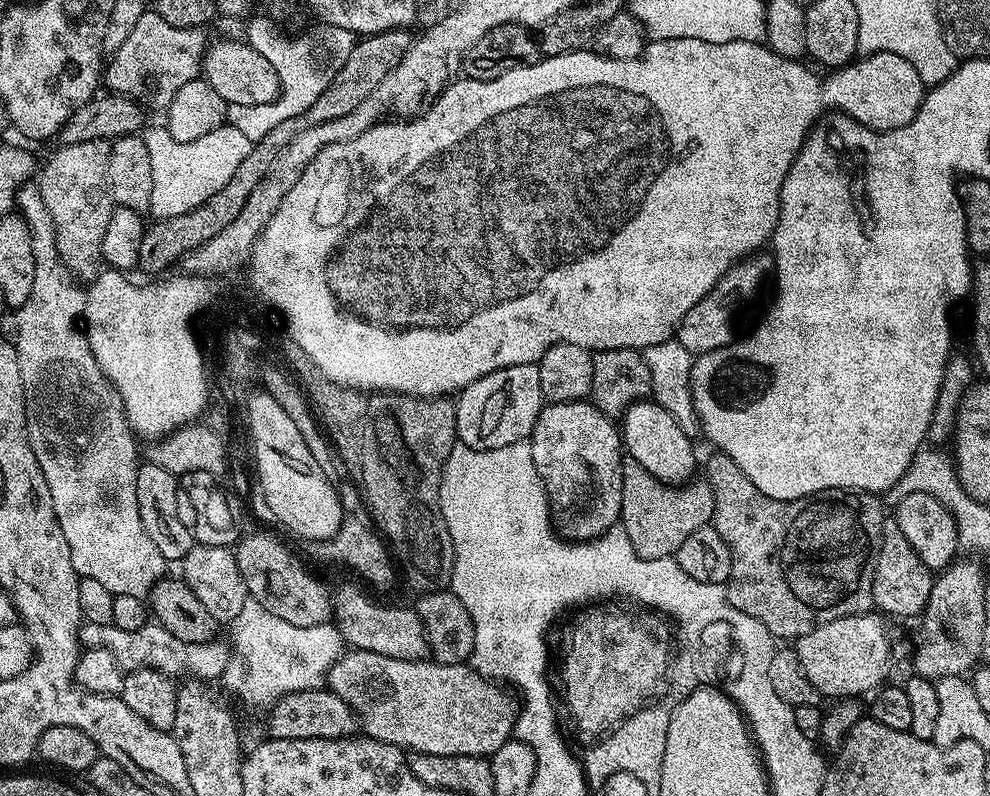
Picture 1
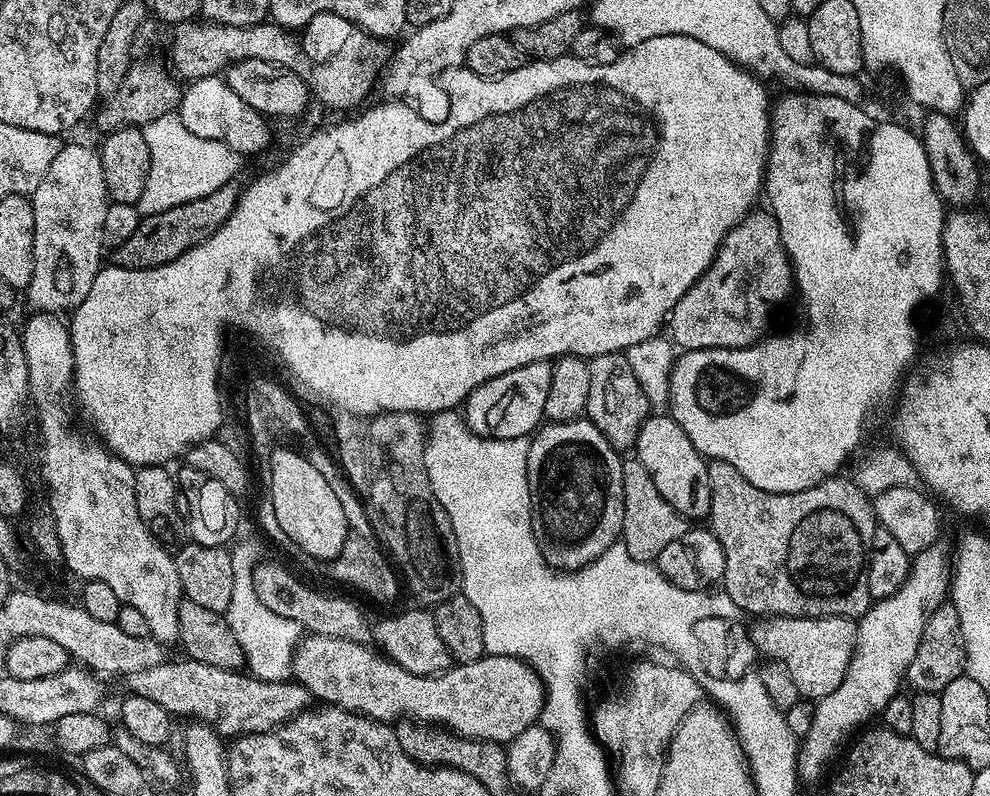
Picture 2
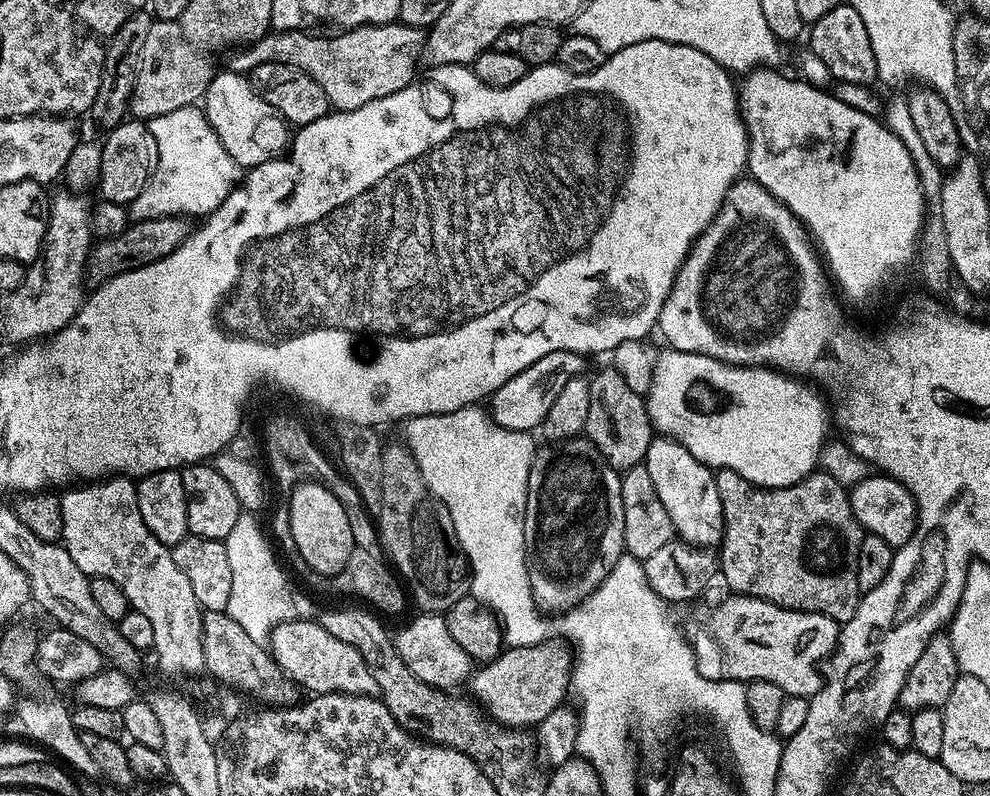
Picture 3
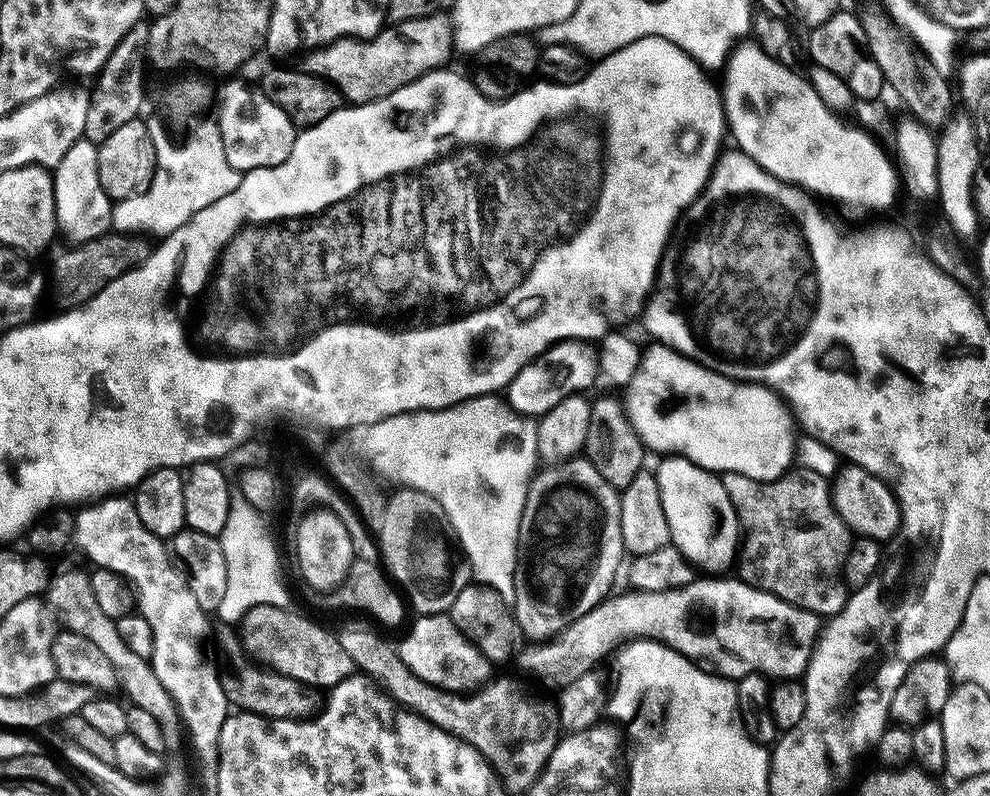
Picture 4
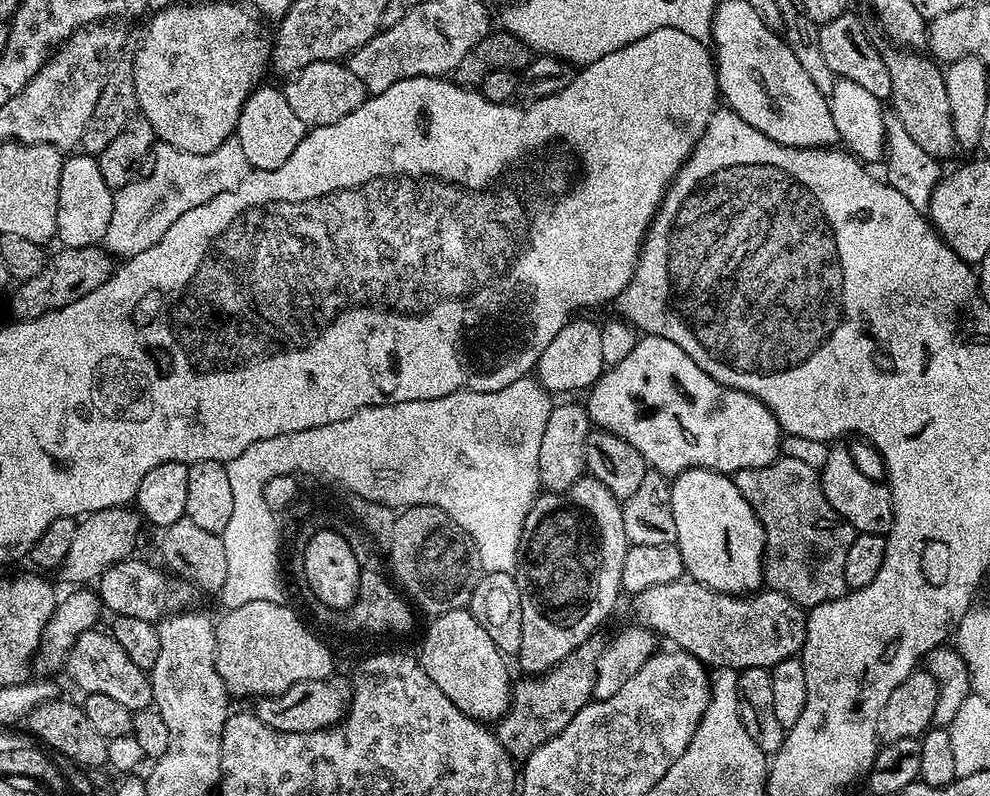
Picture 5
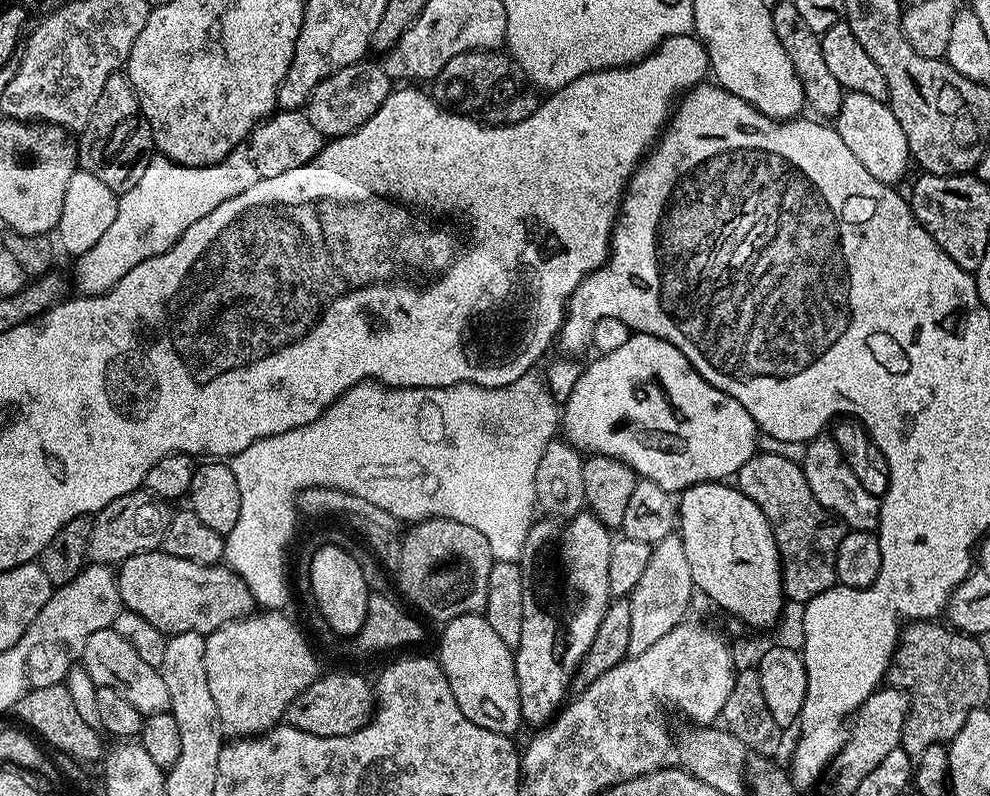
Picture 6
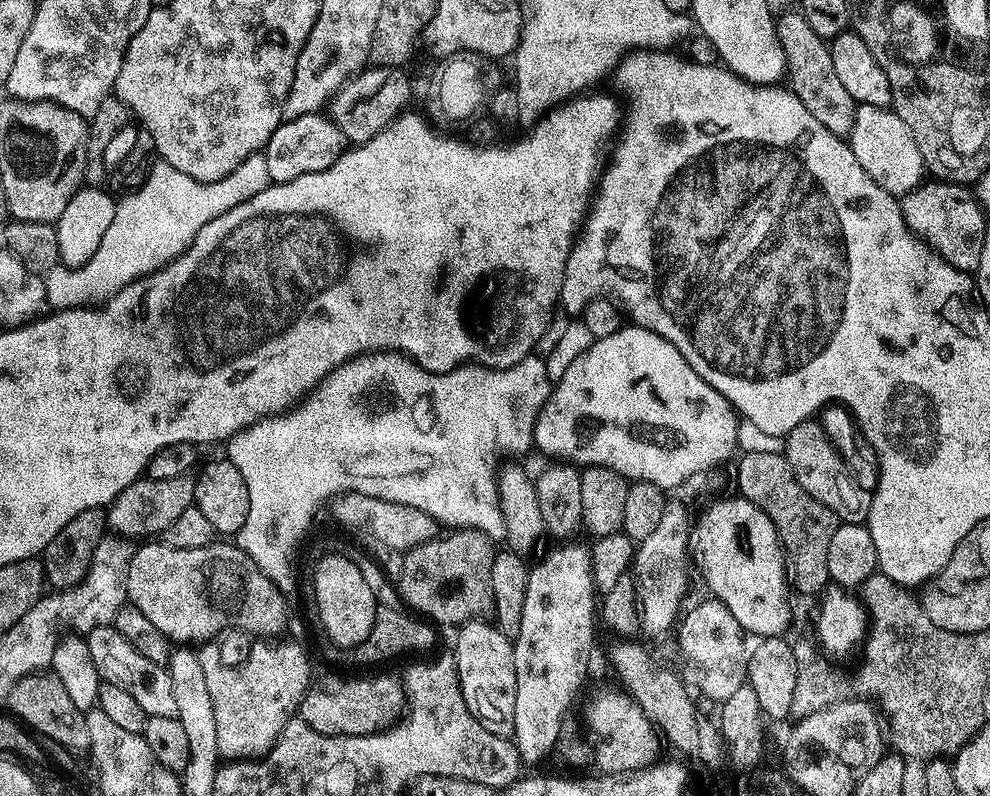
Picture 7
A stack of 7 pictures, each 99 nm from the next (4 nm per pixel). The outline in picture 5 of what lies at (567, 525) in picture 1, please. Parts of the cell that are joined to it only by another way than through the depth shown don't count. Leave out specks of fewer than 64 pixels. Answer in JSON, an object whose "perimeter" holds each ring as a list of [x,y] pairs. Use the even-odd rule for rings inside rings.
{"perimeter":[[[582,478],[565,492],[537,495],[522,526],[514,569],[522,598],[522,646],[518,661],[528,671],[525,673],[547,672],[599,629],[596,627],[611,614],[616,595],[621,595],[622,558],[629,547],[626,530],[622,526],[621,501],[614,499],[597,480]]]}

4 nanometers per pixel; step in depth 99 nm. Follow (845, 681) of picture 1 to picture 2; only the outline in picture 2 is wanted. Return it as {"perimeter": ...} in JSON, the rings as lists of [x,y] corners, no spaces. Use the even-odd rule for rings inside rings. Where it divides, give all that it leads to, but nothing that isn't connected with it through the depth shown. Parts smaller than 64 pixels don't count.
{"perimeter":[[[768,616],[760,618],[752,628],[752,640],[764,658],[779,660],[787,666],[790,678],[794,678],[794,686],[798,686],[801,697],[813,702],[826,698],[826,694],[834,694],[838,686],[842,686],[842,678],[850,666],[852,651],[856,649],[857,625],[846,616]]]}

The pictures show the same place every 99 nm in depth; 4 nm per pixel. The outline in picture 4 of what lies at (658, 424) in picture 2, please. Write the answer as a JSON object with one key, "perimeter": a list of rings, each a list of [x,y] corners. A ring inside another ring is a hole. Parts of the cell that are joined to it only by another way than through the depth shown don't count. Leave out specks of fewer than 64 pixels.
{"perimeter":[[[669,455],[661,460],[664,461],[654,468],[654,475],[662,494],[666,522],[670,522],[672,544],[697,569],[705,568],[708,574],[727,573],[724,571],[731,564],[733,567],[742,544],[742,523],[723,479],[682,456]]]}

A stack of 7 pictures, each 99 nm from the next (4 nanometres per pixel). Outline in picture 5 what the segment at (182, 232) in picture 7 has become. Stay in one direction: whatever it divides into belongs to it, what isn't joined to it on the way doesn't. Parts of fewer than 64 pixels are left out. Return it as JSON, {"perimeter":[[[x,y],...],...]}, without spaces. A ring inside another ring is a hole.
{"perimeter":[[[235,138],[210,154],[190,154],[169,144],[157,143],[146,175],[130,186],[115,189],[103,247],[116,258],[142,254],[142,250],[157,244],[186,210],[194,210],[194,206],[202,206],[202,202],[210,202],[210,198],[234,190],[249,171],[246,154],[242,154],[242,146]]]}

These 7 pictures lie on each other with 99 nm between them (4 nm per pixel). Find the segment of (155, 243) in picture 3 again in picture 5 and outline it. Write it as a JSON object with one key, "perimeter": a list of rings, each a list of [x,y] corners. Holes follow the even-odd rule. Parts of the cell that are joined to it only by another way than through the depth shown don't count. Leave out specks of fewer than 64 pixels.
{"perimeter":[[[61,247],[59,251],[60,253],[53,260],[51,257],[45,263],[44,269],[37,276],[29,280],[21,280],[15,285],[16,289],[8,300],[13,321],[40,320],[46,314],[70,306],[70,302],[78,302],[78,298],[86,298],[86,294],[98,290],[98,286],[102,286],[112,276],[114,260],[103,247]]]}

